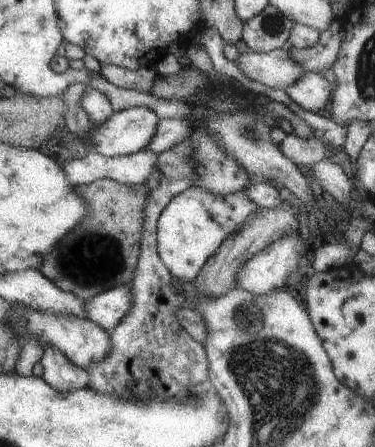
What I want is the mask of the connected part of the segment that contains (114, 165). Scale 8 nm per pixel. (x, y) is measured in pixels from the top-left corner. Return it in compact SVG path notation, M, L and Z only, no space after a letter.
M141 150L129 155L102 157L88 151L81 158L58 163L71 186L85 185L107 178L124 185L139 185L152 173L158 154Z

